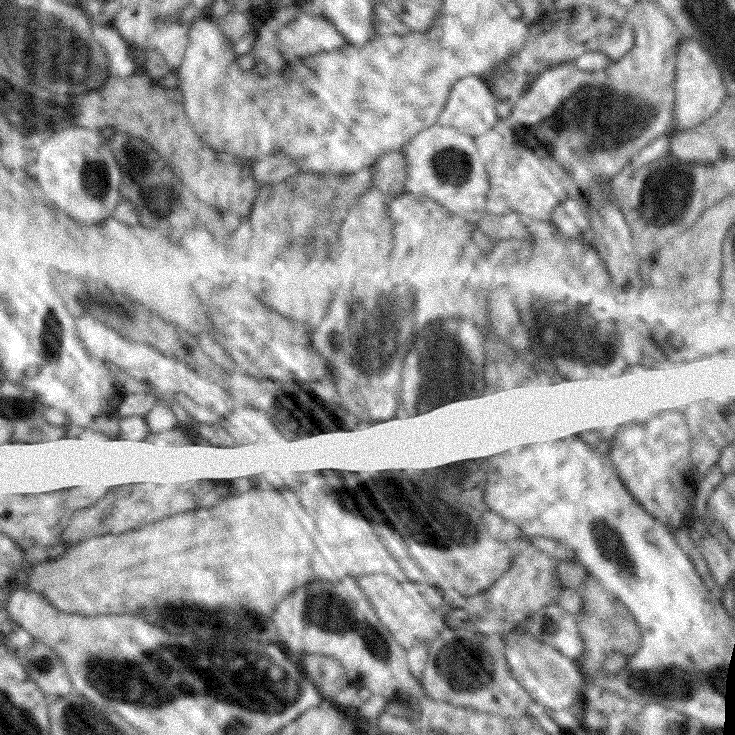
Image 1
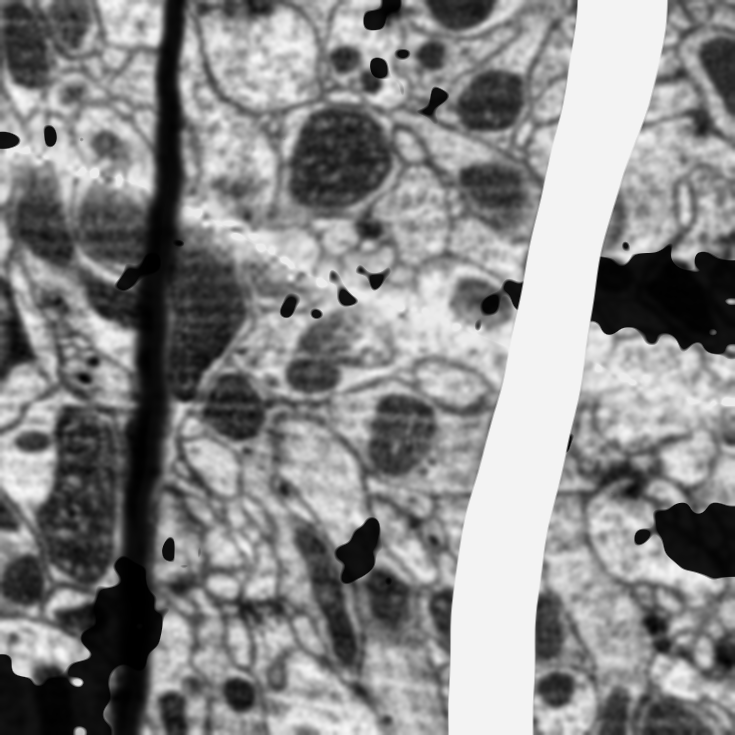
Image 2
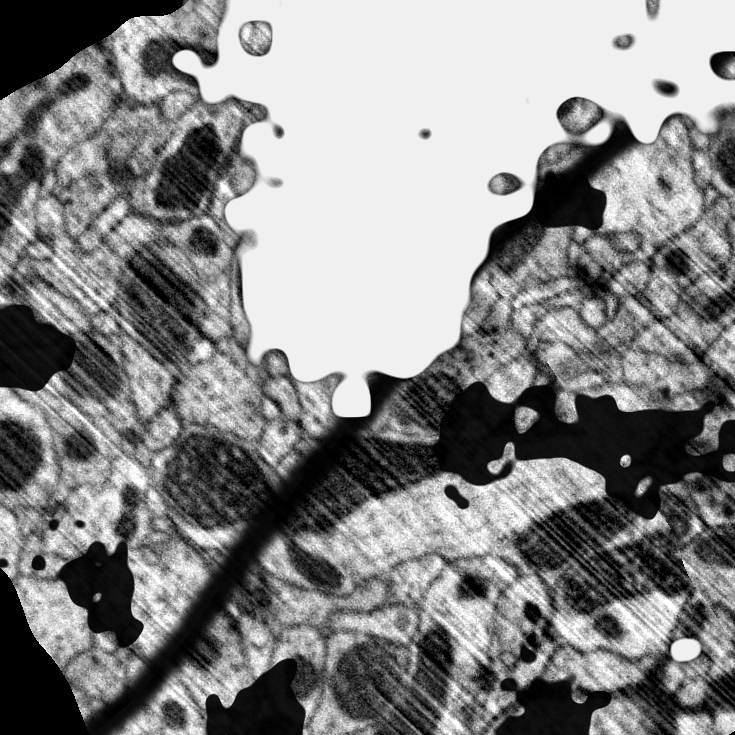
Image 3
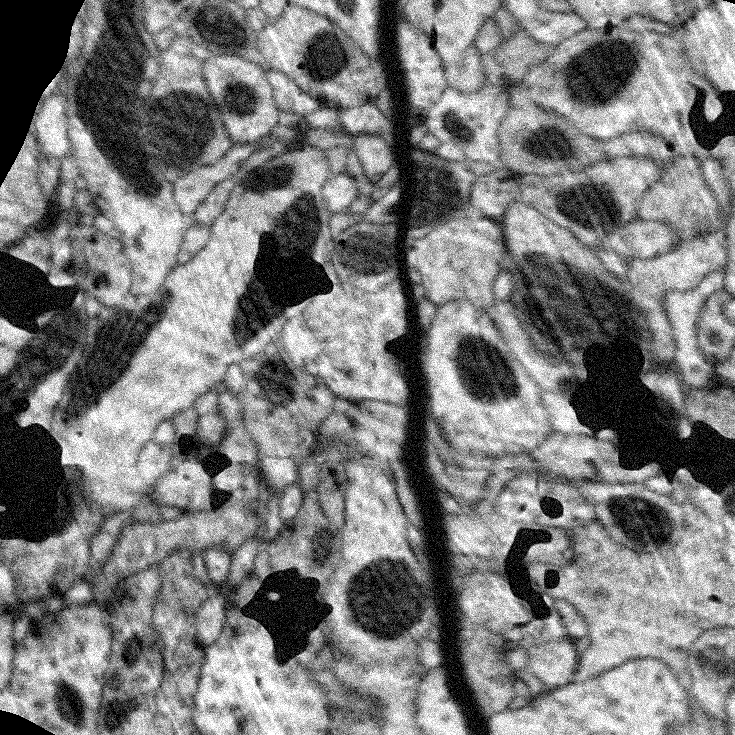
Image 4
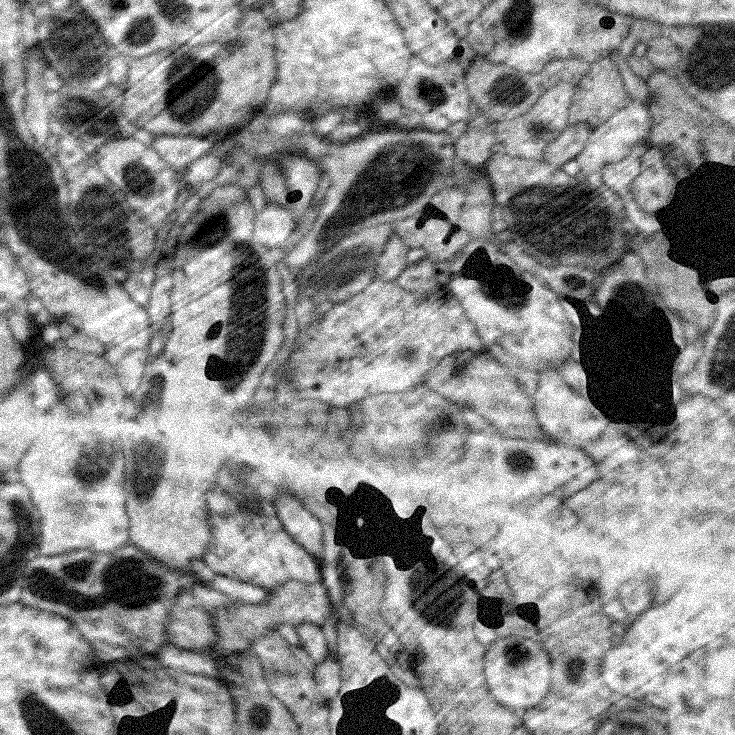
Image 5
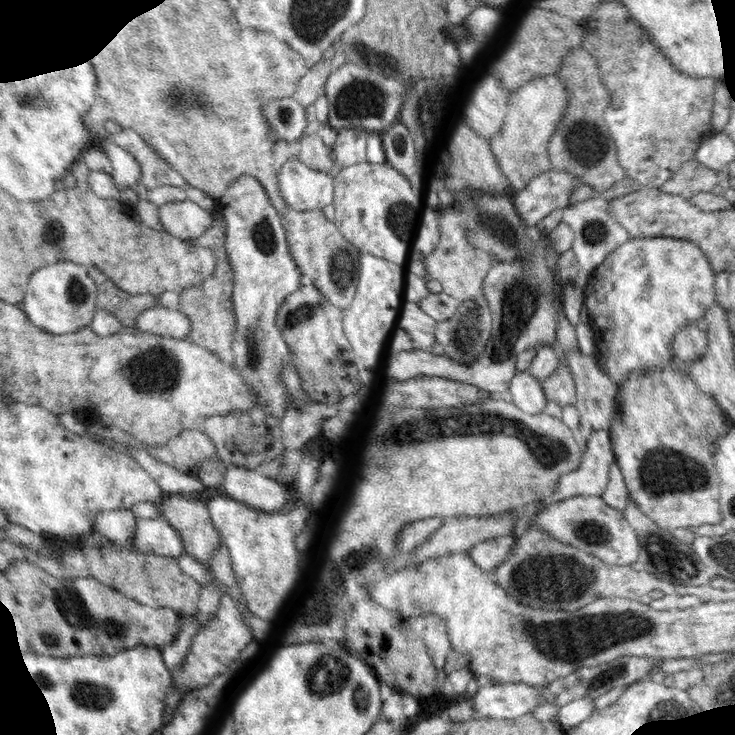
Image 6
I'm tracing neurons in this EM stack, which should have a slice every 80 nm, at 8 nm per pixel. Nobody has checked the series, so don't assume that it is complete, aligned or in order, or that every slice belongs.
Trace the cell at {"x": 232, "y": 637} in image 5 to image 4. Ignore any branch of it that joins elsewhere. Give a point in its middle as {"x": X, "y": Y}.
{"x": 137, "y": 546}

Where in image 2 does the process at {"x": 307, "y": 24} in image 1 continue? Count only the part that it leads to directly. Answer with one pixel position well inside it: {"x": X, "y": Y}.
{"x": 689, "y": 462}

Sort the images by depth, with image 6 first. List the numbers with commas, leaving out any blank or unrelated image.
6, 5, 4, 3, 2, 1

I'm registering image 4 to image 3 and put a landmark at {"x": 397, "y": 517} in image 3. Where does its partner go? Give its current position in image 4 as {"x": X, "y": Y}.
{"x": 231, "y": 270}

